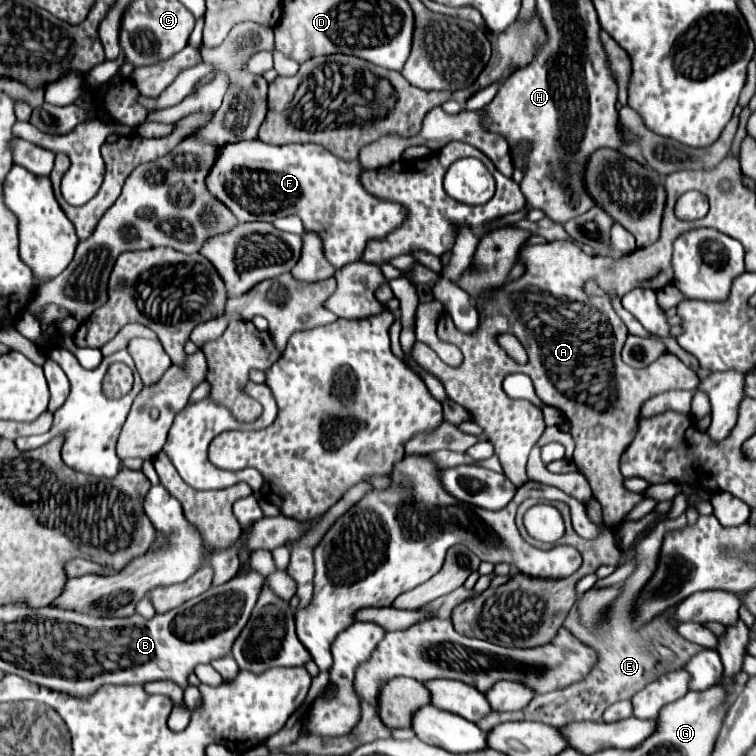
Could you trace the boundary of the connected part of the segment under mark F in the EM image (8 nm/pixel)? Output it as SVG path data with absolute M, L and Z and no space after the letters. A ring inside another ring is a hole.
M245 139L219 147L217 161L211 167L205 185L211 197L217 197L217 201L221 201L239 221L275 221L279 217L299 215L307 231L319 233L323 237L325 257L329 259L329 263L335 269L341 269L347 263L361 259L369 239L385 237L405 219L405 209L401 209L401 205L381 201L369 195L359 183L359 173L361 173L359 161L347 163L343 159L337 159L321 145L293 143L293 145L277 147L263 143L259 139L249 139L249 141Z

